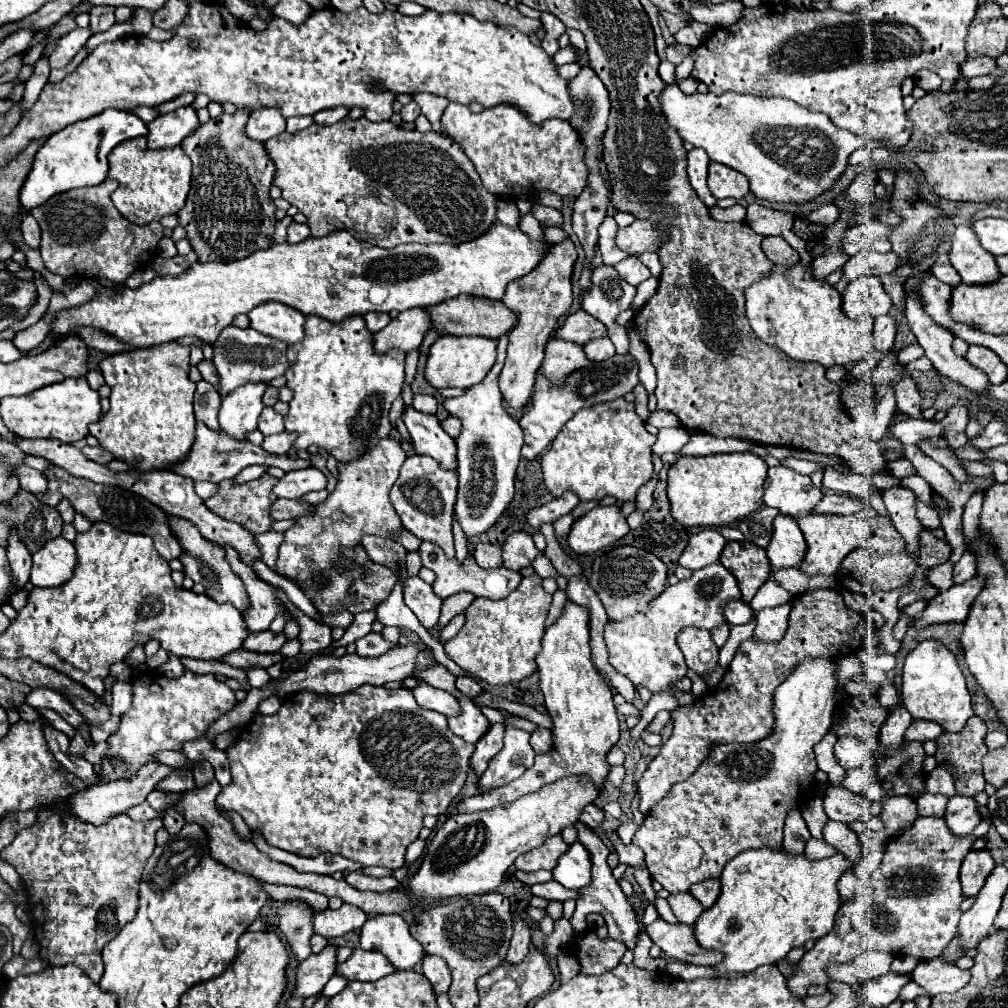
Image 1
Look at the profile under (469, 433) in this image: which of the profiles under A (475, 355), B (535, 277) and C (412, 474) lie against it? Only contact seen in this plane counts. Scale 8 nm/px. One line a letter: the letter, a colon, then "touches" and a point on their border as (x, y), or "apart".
A: touches (490, 369)
B: touches (501, 370)
C: touches (456, 490)

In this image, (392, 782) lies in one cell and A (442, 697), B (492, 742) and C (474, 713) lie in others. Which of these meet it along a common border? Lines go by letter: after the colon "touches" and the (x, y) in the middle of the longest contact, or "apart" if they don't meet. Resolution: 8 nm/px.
A: touches (424, 707)
B: touches (471, 756)
C: touches (457, 734)

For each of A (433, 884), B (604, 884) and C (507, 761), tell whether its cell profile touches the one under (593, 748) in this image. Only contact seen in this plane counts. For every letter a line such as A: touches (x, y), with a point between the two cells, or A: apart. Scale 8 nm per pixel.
A: touches (535, 791)
B: apart
C: touches (514, 779)

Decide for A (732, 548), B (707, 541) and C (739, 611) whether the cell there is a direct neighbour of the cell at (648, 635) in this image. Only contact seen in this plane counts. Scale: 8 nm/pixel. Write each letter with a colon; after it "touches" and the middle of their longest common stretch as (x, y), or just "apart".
A: touches (734, 576)
B: touches (705, 566)
C: touches (725, 608)

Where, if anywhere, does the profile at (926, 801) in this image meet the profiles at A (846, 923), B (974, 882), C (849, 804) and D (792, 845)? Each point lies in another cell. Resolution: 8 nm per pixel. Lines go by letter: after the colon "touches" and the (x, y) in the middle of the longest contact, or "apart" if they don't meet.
A: touches (931, 816)
B: apart
C: apart
D: apart

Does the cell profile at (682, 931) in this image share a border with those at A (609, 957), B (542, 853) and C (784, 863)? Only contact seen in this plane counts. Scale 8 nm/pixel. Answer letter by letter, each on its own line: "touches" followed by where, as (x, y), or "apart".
A: apart
B: apart
C: touches (705, 948)

